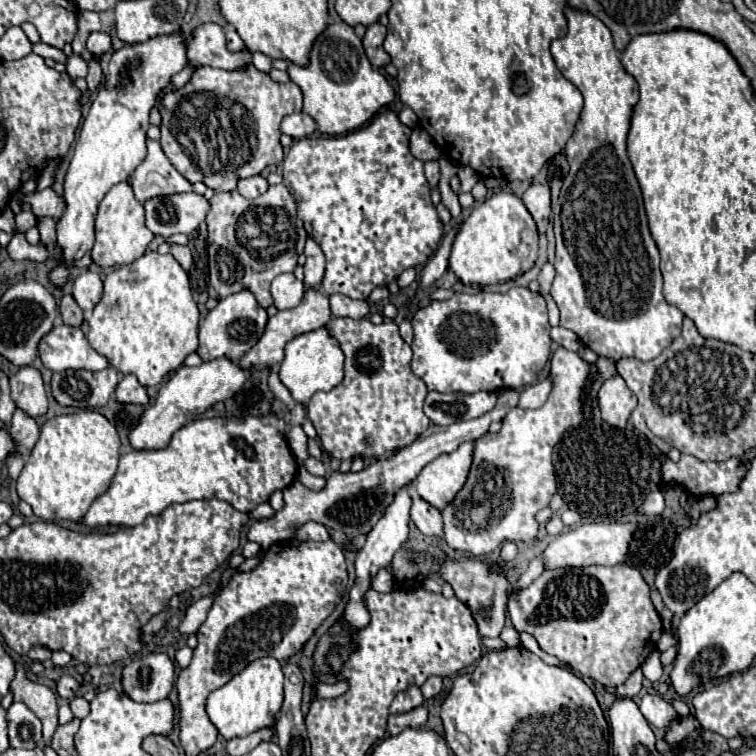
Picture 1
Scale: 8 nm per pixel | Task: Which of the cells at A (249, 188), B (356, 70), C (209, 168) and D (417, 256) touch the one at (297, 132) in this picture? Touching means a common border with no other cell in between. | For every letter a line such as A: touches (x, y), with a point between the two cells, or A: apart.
A: apart
B: touches (313, 120)
C: touches (286, 116)
D: touches (305, 136)

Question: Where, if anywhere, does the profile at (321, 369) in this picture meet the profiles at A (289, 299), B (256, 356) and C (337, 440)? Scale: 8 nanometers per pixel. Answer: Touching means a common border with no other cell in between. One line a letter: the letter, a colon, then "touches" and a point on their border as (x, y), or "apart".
A: apart
B: touches (293, 338)
C: touches (343, 365)

